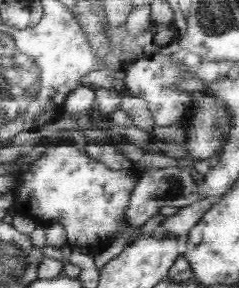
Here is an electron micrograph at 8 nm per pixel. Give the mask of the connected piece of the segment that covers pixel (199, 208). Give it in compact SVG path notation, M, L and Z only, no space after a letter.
M221 196L214 198L204 198L200 202L194 202L190 206L179 208L173 216L168 216L156 232L159 234L174 234L176 230L182 230L182 234L188 234L190 230L211 207L214 207L221 200Z

